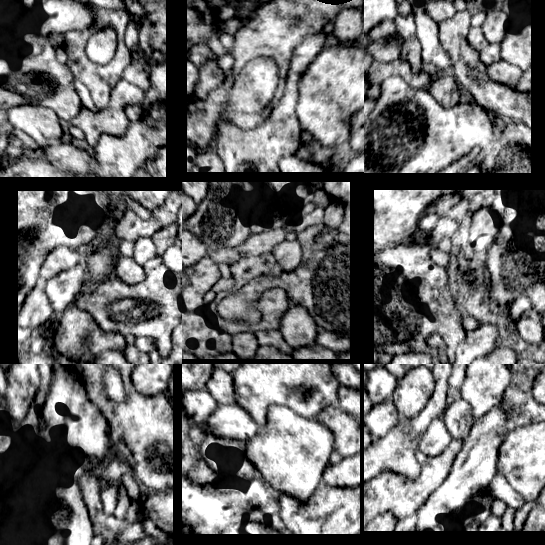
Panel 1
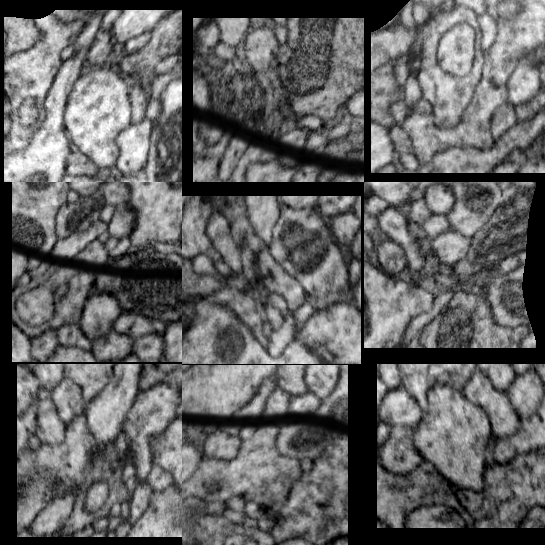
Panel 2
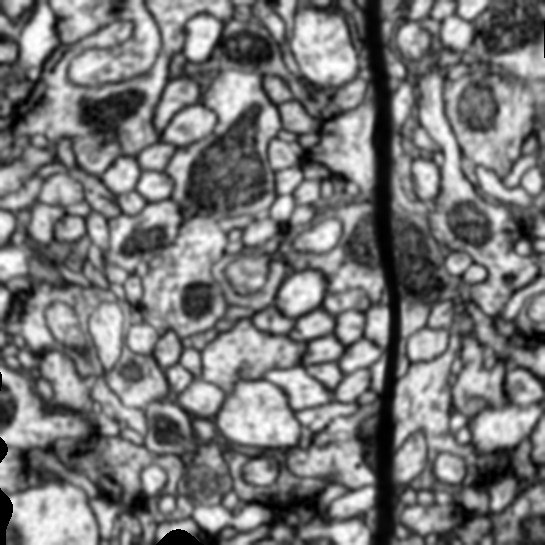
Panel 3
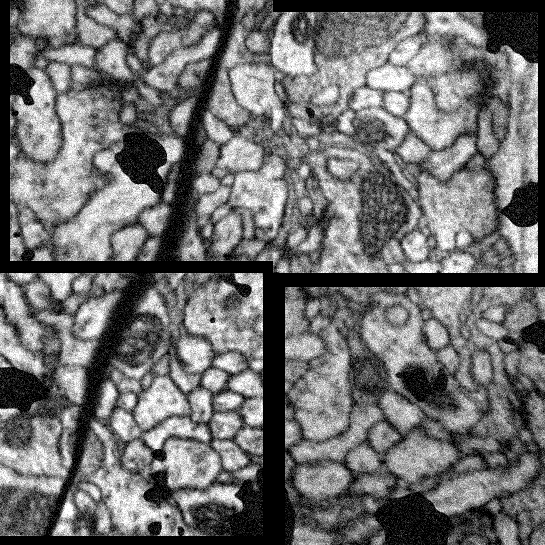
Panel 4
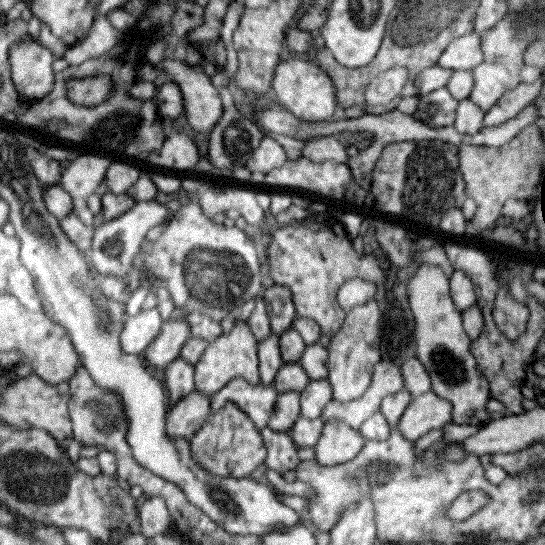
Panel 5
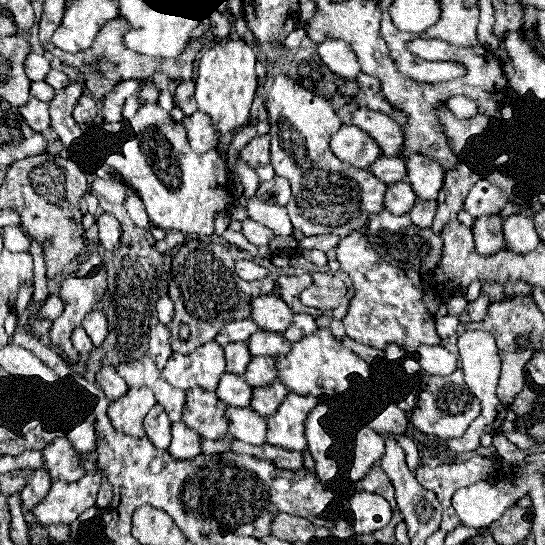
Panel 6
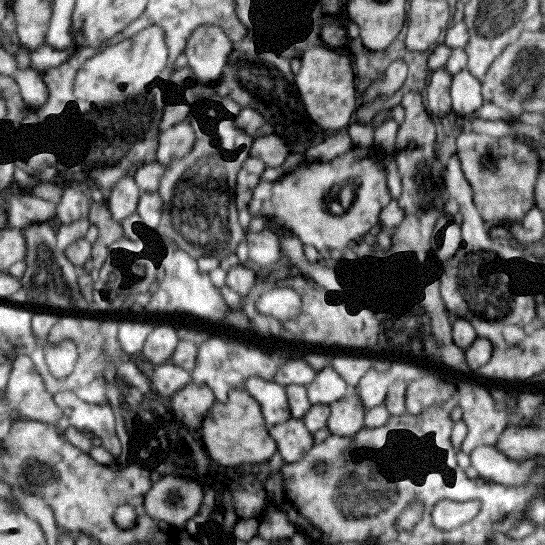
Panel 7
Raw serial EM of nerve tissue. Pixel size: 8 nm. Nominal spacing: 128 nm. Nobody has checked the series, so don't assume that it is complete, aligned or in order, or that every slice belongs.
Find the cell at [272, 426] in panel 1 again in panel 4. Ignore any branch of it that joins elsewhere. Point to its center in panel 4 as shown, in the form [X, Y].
[184, 463]

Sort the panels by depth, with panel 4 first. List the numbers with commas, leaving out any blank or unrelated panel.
4, 5, 7, 3, 6, 2, 1

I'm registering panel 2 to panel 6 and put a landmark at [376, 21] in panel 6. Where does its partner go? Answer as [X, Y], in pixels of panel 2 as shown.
[488, 57]

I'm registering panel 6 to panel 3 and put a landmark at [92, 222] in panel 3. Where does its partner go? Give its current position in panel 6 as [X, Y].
[467, 230]

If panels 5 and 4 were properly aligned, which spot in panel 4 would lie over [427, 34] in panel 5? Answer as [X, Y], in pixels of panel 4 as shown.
[354, 51]

